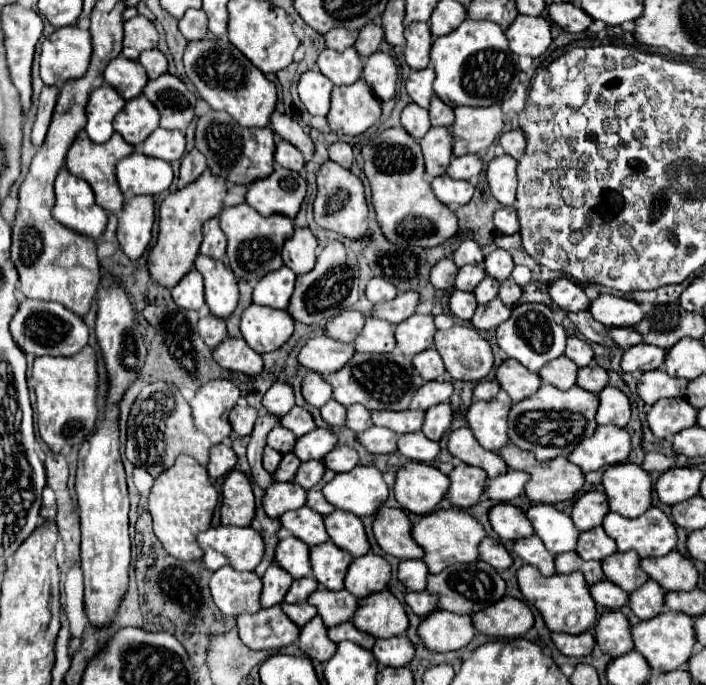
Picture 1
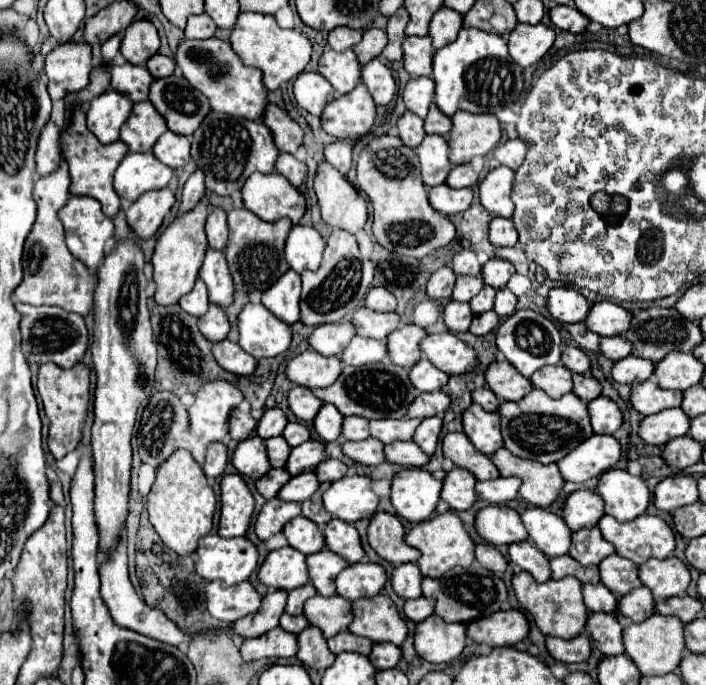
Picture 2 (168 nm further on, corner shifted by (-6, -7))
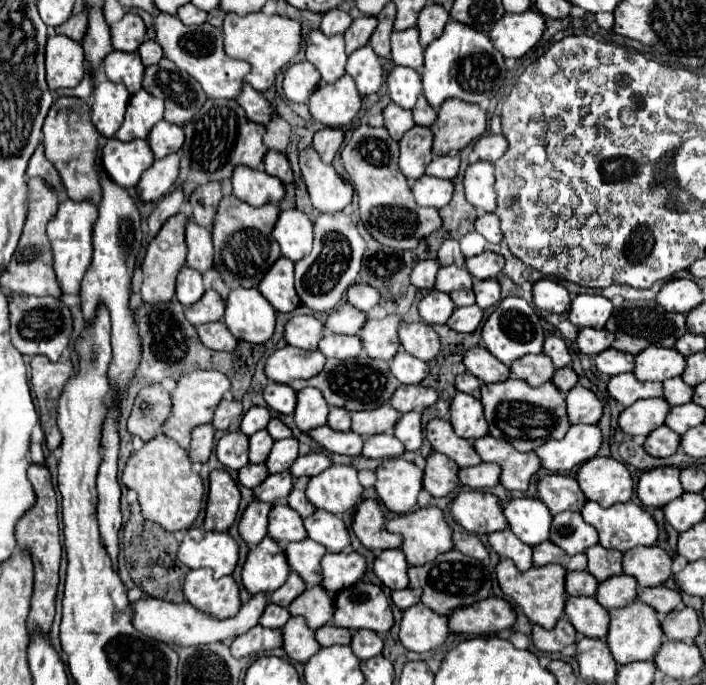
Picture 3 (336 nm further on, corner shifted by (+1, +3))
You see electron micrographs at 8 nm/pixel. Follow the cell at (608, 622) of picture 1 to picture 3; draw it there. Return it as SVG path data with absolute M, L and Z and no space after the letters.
M568 596L564 614L570 624L588 638L604 638L608 626L608 610L590 596Z

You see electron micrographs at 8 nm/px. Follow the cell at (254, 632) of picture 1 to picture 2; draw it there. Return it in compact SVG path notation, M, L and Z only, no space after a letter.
M279 626L257 638L245 638L241 644L241 656L247 662L259 658L291 658L297 654L297 636L281 630Z

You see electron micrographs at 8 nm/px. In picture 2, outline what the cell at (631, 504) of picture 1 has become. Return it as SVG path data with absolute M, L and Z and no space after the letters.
M613 468L601 476L597 492L605 500L605 514L611 514L619 522L629 522L629 520L645 514L645 510L649 506L649 498L651 498L649 488L641 476L631 476L627 470L619 470L619 468Z

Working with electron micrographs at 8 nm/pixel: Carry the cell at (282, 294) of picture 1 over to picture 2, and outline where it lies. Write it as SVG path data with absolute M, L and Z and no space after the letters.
M285 272L261 298L263 306L271 310L277 318L287 324L299 320L299 294L301 294L301 278L297 272Z

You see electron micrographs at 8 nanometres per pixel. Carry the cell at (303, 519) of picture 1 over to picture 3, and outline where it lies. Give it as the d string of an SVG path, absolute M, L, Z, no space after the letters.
M274 504L268 514L268 536L276 542L300 542L306 538L302 518L286 504Z

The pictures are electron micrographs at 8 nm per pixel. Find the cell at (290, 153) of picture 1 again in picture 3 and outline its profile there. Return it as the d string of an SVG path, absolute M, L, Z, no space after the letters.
M270 150L270 152L264 156L264 166L266 166L266 172L268 172L270 176L280 178L284 184L292 184L292 182L294 182L292 168L290 168L290 162L288 162L286 154L276 152L276 150Z

